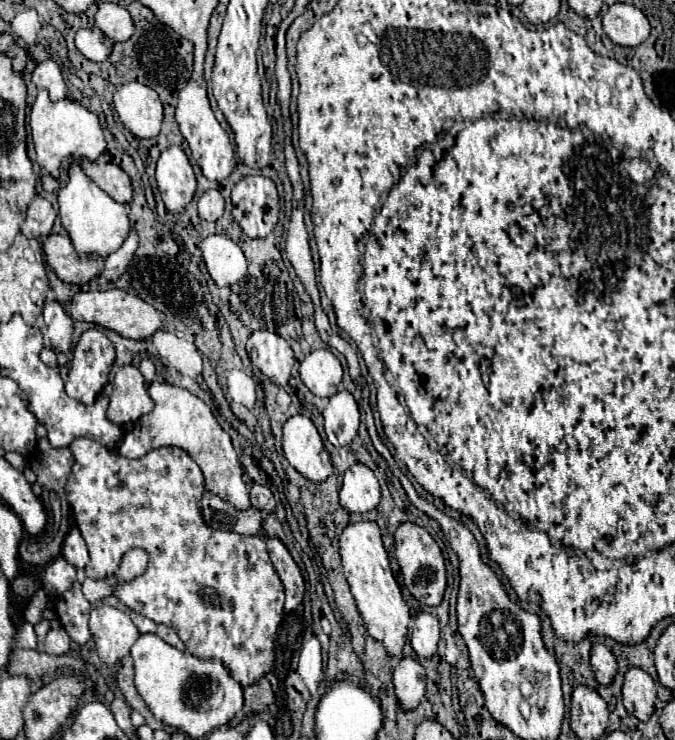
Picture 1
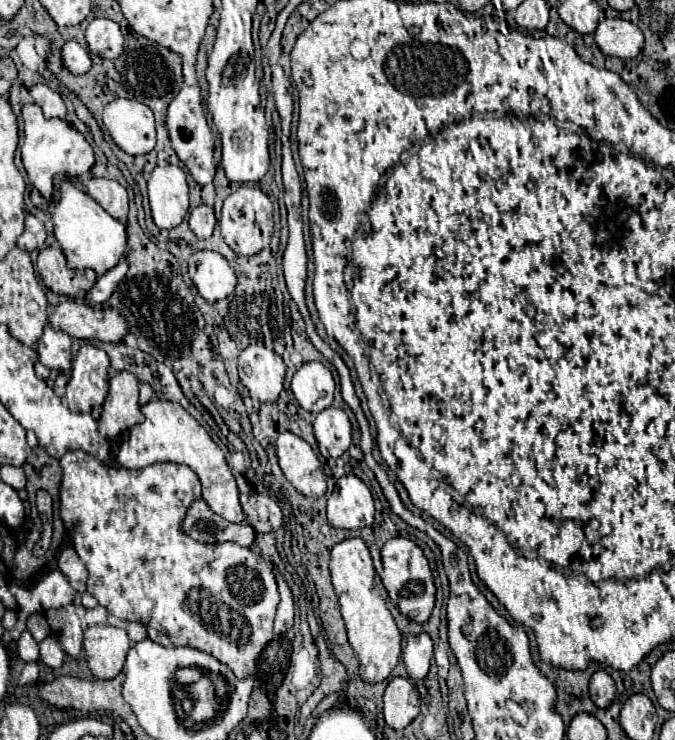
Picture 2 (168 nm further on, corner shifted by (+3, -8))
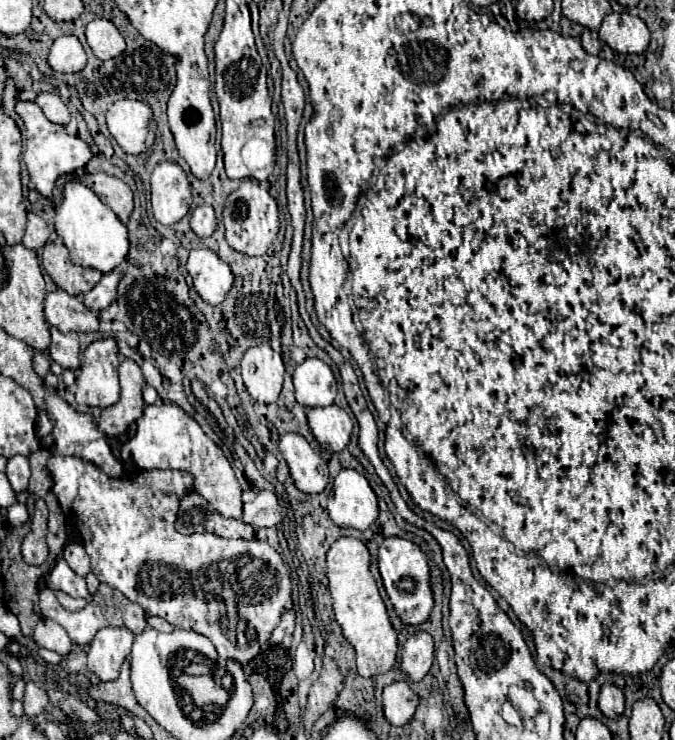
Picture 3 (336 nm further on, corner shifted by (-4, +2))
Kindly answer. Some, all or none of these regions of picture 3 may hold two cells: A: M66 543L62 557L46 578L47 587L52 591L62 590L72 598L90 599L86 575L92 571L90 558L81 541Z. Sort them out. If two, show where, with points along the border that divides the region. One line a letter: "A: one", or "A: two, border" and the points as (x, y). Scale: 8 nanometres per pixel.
A: two, border (61, 558), (76, 573), (85, 577)

